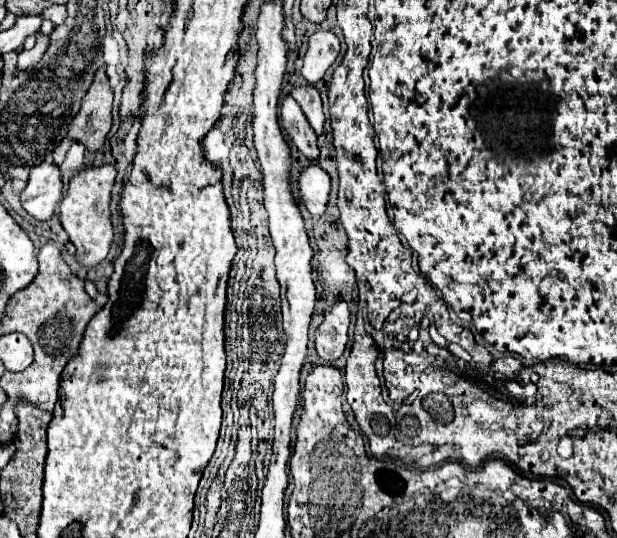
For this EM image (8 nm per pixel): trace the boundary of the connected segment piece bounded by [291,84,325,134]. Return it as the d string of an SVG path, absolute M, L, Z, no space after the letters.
M297 84L291 90L291 96L299 102L303 114L307 116L311 128L321 134L323 132L323 106L321 106L321 94L313 84Z

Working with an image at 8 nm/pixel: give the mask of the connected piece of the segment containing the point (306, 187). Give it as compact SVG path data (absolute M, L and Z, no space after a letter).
M307 166L299 172L301 202L311 214L323 214L329 196L329 174L321 166Z

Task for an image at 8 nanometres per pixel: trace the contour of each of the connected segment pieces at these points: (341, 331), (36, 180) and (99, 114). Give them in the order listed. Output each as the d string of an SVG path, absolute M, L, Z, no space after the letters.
M337 300L315 332L317 354L321 356L323 362L333 362L343 354L347 344L347 328L349 328L347 302Z
M41 162L29 174L27 188L21 192L21 204L37 220L49 220L61 200L61 192L59 168L53 162Z
M99 68L93 86L87 90L81 102L81 110L71 118L67 132L69 138L83 144L89 152L97 152L105 144L107 132L111 130L113 124L111 104L113 104L113 90L109 86L105 68Z

